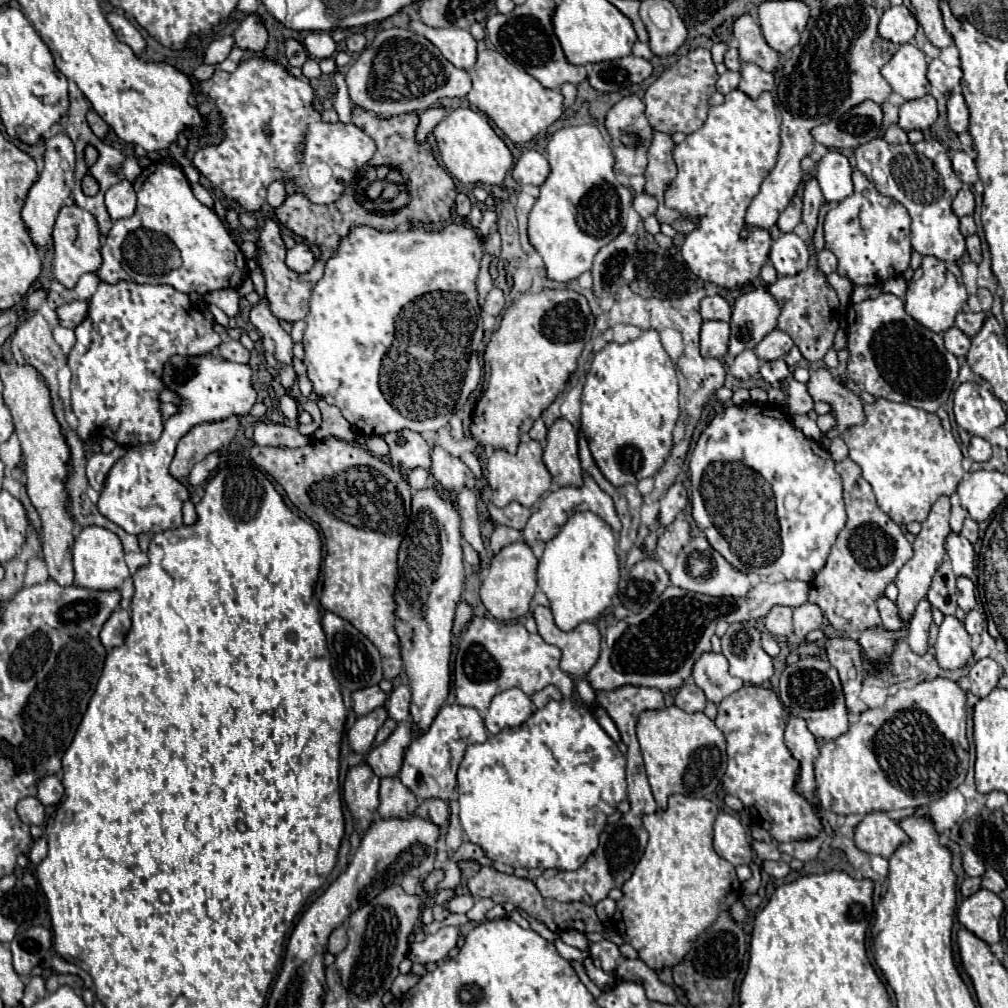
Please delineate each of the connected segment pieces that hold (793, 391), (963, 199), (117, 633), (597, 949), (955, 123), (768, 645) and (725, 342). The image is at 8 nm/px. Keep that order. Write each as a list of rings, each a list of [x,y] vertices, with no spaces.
[[[791,380],[787,392],[789,392],[787,408],[789,408],[791,416],[795,416],[795,414],[807,414],[809,410],[813,410],[813,400],[811,400],[805,384],[801,384],[797,380]]]
[[[963,184],[963,188],[957,192],[957,196],[953,200],[953,212],[961,218],[967,214],[973,214],[973,208],[975,208],[975,196],[971,192],[971,186]]]
[[[115,610],[101,630],[101,642],[107,650],[117,648],[125,642],[127,632],[131,630],[131,614],[127,610]]]
[[[601,940],[601,942],[593,944],[591,950],[589,950],[589,954],[591,954],[593,958],[599,958],[601,968],[603,968],[605,972],[613,972],[613,970],[617,968],[619,958],[621,958],[619,948],[617,948],[613,942],[609,942],[609,940]]]
[[[959,90],[951,92],[951,96],[949,96],[947,122],[949,122],[949,128],[957,134],[963,134],[969,130],[969,110],[967,110],[967,104]]]
[[[763,632],[763,648],[765,648],[765,652],[767,652],[771,658],[775,658],[775,656],[779,654],[779,644],[777,644],[777,640],[775,640],[773,634]]]
[[[721,320],[703,322],[701,328],[701,354],[723,358],[729,350],[729,324]]]

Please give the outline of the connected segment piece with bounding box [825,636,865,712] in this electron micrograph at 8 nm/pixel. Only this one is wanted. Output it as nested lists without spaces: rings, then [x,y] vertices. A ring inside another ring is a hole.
[[[827,638],[825,652],[831,666],[837,668],[847,708],[849,712],[863,712],[865,706],[859,700],[861,682],[863,682],[863,660],[861,660],[861,646],[853,638]]]

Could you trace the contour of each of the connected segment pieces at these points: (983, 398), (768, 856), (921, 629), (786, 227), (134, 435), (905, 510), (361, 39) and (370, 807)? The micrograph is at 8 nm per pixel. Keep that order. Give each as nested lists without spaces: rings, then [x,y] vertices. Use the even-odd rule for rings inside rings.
[[[965,382],[955,392],[955,420],[957,424],[973,436],[987,440],[993,428],[1005,424],[1007,416],[1001,402],[979,384]]]
[[[751,840],[751,846],[755,850],[755,854],[759,856],[759,860],[779,860],[781,852],[777,850],[775,844],[767,844],[767,842],[759,842],[759,840]]]
[[[923,598],[915,610],[915,616],[911,620],[911,628],[909,628],[909,646],[913,648],[913,652],[917,654],[925,654],[927,652],[927,636],[929,636],[929,626],[933,622],[931,616],[931,604],[927,598]]]
[[[793,196],[789,206],[785,208],[785,212],[779,216],[777,220],[777,226],[781,232],[793,232],[793,228],[801,222],[801,198],[799,196]]]
[[[101,282],[97,286],[97,292],[95,292],[95,298],[89,300],[89,310],[87,310],[87,318],[75,328],[75,336],[77,338],[87,338],[87,348],[83,352],[83,356],[69,356],[69,368],[73,372],[73,378],[71,378],[71,406],[73,406],[73,412],[75,416],[79,418],[79,426],[77,426],[77,432],[79,432],[79,438],[81,440],[87,440],[89,436],[103,436],[103,438],[111,438],[115,440],[117,444],[121,446],[135,446],[135,444],[145,444],[145,442],[155,442],[161,432],[163,432],[163,416],[161,416],[161,402],[159,402],[159,392],[167,390],[167,384],[163,382],[163,368],[165,364],[169,362],[171,356],[179,354],[179,356],[209,356],[213,354],[219,346],[221,346],[221,336],[213,332],[213,324],[201,314],[201,310],[191,302],[191,298],[179,290],[173,290],[171,286],[151,286],[151,284],[137,284],[137,282],[117,282],[117,284],[107,284],[107,282]]]
[[[877,398],[875,404],[865,404],[865,424],[847,428],[841,438],[849,446],[849,458],[859,464],[863,478],[871,484],[877,506],[895,522],[895,524],[909,524],[909,522],[925,522],[929,516],[931,506],[941,496],[953,496],[959,480],[963,478],[963,454],[953,438],[951,432],[947,432],[941,426],[941,420],[937,414],[929,414],[925,410],[913,408],[909,404],[897,404],[885,398]]]
[[[353,34],[347,38],[347,50],[349,52],[361,52],[367,44],[367,38],[363,34]]]
[[[367,762],[349,768],[343,792],[353,818],[359,818],[359,826],[367,828],[379,806],[379,778]]]

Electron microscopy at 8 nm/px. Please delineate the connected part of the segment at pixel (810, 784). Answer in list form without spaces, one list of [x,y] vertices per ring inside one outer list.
[[[789,714],[787,728],[785,728],[785,742],[791,754],[801,762],[801,782],[797,784],[797,790],[805,794],[805,798],[813,804],[817,802],[817,798],[813,796],[813,790],[815,790],[813,762],[819,754],[819,748],[815,744],[815,736],[809,732],[807,722],[803,718]]]

